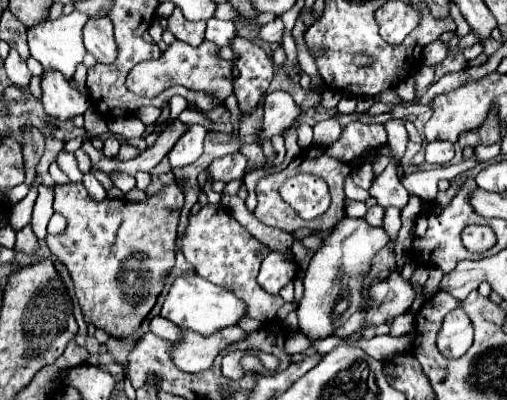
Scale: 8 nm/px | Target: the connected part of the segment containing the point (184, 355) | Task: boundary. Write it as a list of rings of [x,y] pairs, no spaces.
[[[229,327],[227,331],[219,331],[211,335],[209,339],[203,339],[201,335],[195,335],[193,331],[183,329],[183,341],[175,345],[175,351],[171,353],[175,359],[175,365],[183,371],[205,371],[213,365],[215,357],[227,349],[229,345],[243,341],[249,333],[241,327]]]

